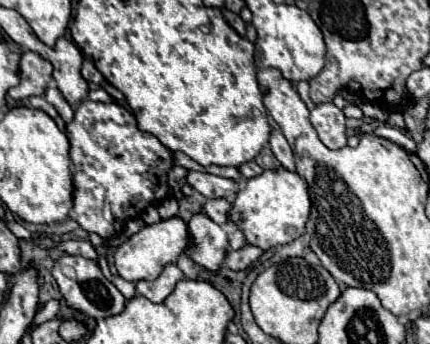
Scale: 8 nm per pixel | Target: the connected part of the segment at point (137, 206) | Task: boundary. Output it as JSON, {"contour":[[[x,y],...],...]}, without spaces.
{"contour":[[[83,100],[77,110],[75,118],[67,124],[67,138],[69,138],[69,158],[73,162],[73,208],[71,218],[87,232],[95,232],[101,238],[119,236],[129,220],[141,218],[145,206],[159,204],[171,196],[171,188],[167,182],[167,172],[175,166],[173,152],[161,146],[153,134],[141,132],[137,128],[135,116],[115,104],[115,102],[93,102]]]}

